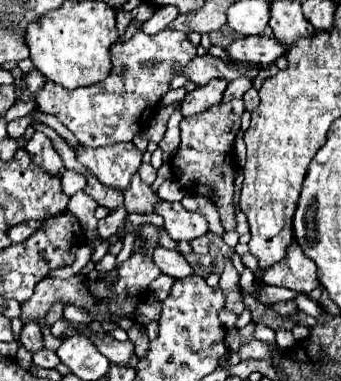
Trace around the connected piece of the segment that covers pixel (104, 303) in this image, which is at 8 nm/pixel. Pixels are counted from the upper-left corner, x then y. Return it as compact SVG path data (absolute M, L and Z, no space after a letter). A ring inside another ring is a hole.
M143 225L139 231L139 241L141 241L141 247L125 263L105 273L103 279L89 279L87 275L73 275L69 279L57 279L57 277L41 279L35 285L31 299L21 303L21 315L19 315L21 323L37 321L41 327L45 327L47 325L45 317L55 303L81 307L93 317L93 321L99 321L99 323L119 319L119 317L133 317L137 303L147 295L149 285L161 275L161 271L153 263L153 249L159 243L159 229L155 225ZM111 279L117 279L117 281L109 283Z

